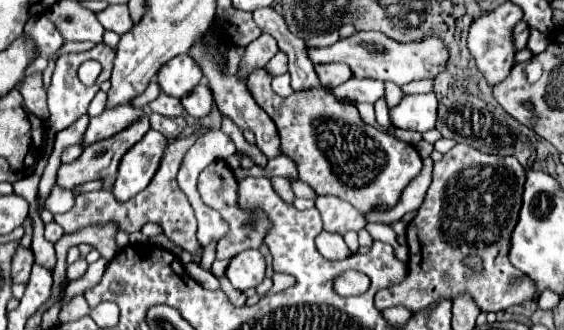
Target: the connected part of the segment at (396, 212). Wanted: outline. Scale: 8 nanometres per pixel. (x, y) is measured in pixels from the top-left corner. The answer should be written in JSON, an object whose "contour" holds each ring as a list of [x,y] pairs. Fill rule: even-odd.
{"contour":[[[423,158],[423,172],[411,182],[401,194],[395,207],[388,212],[368,212],[365,217],[368,222],[380,222],[390,225],[401,219],[406,213],[418,210],[432,180],[433,160]]]}

